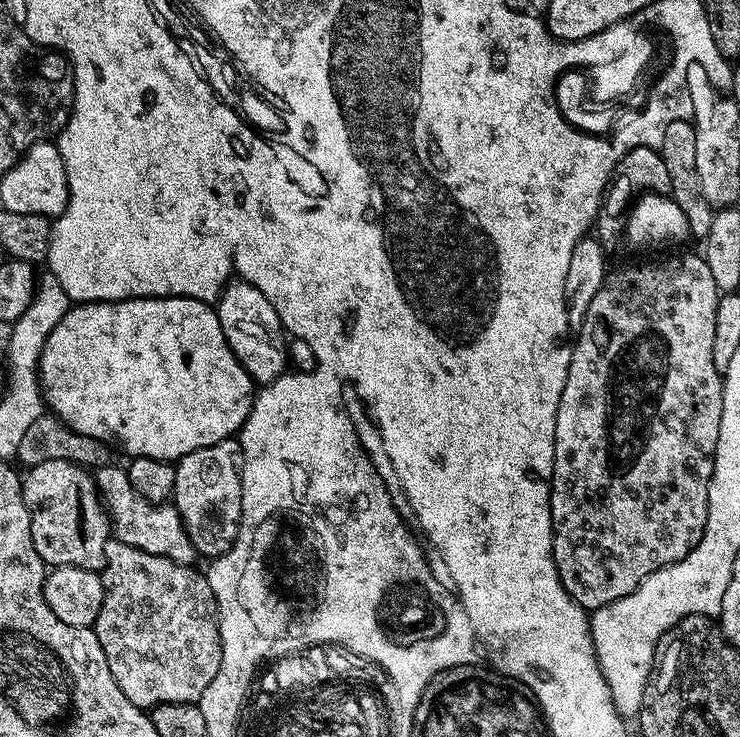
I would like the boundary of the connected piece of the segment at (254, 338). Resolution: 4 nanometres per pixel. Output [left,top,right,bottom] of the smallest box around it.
[214,278,290,385]

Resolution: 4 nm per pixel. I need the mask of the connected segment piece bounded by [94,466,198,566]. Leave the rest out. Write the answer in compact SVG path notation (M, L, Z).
M116 467L101 468L94 476L97 489L102 497L102 503L110 517L110 528L114 533L115 539L122 541L126 546L134 546L138 550L146 550L148 554L158 554L162 558L170 558L179 564L195 565L197 563L196 560L198 560L197 550L188 537L188 532L184 528L182 518L175 506L171 503L155 504L146 498L142 498L142 494L138 494L138 490L134 490L134 486L130 486L130 478L127 471L123 467Z

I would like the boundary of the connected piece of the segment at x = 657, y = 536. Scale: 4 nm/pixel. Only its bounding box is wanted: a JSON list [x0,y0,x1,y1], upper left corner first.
[548,255,724,610]

